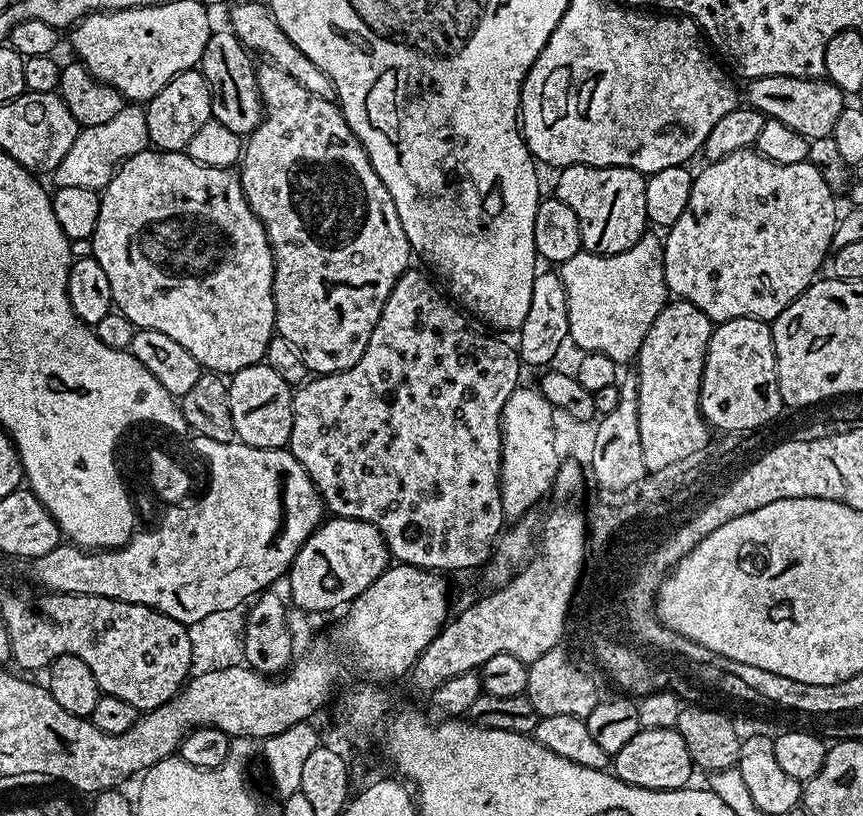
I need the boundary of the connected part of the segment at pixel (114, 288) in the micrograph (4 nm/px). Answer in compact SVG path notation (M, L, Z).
M145 150L134 154L129 160L120 163L120 167L110 178L110 182L99 193L100 209L98 222L90 239L90 255L96 259L98 266L106 273L110 282L112 302L118 311L137 328L158 330L174 338L181 346L186 346L190 354L199 362L201 369L217 374L231 374L246 366L261 363L268 355L268 343L276 332L276 311L274 310L274 258L262 222L252 213L240 185L240 177L227 168L211 168L189 158L187 151L162 152Z

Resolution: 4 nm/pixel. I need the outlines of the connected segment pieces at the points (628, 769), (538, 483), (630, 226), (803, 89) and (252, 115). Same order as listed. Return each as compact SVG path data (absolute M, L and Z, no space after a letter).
M643 728L622 750L618 750L610 760L611 771L622 782L639 788L650 790L674 790L675 788L687 788L688 780L694 773L694 765L690 758L690 750L686 750L686 741L682 734L673 728L652 729Z
M518 386L507 399L501 416L503 434L503 458L500 462L500 497L505 517L518 520L555 483L559 461L553 434L552 404L539 392L539 389Z
M571 164L568 168L559 169L556 180L555 199L566 202L570 210L578 218L578 230L582 234L581 249L599 256L618 254L622 250L630 250L645 235L649 227L646 214L646 176L633 168L599 168L589 164Z
M759 76L757 80L748 80L747 107L754 108L765 118L786 122L792 130L798 130L808 141L826 138L838 122L838 114L846 107L846 93L834 86L827 78L798 78L797 76Z
M230 30L213 31L206 42L206 50L202 54L198 71L204 75L210 86L212 95L212 119L222 122L229 130L234 130L241 138L251 136L252 131L260 125L264 118L264 103L260 101L258 80L256 78L257 65L252 64L250 55L244 43Z

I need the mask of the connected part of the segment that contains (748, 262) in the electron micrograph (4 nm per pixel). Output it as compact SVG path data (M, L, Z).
M751 147L727 154L721 160L709 163L705 167L700 173L698 171L695 173L690 190L690 202L686 202L686 210L682 210L682 218L678 218L678 222L674 222L674 226L667 229L662 240L664 281L668 291L675 299L685 300L694 306L698 306L698 310L702 310L702 314L706 314L706 318L710 318L714 322L723 322L734 318L754 318L765 322L776 320L782 314L782 310L790 307L814 283L818 276L816 271L823 264L825 267L826 261L829 259L838 219L838 211L836 212L837 197L830 190L830 186L826 186L826 182L822 182L822 174L818 174L818 170L814 170L812 164L807 162L779 164L770 158L761 156Z

